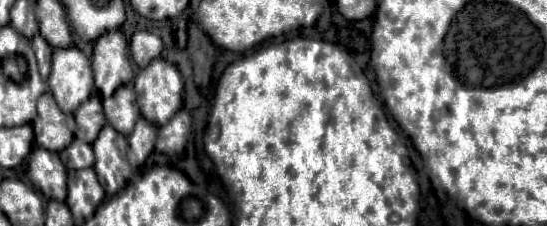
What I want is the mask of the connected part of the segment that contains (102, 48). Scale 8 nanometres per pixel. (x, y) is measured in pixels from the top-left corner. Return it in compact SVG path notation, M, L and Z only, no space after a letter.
M109 31L95 41L93 75L95 87L103 97L111 97L119 85L133 81L131 59L127 57L127 41L121 31Z

